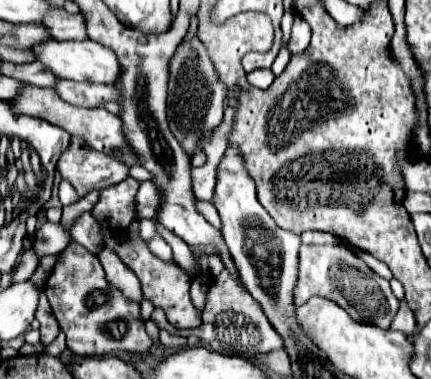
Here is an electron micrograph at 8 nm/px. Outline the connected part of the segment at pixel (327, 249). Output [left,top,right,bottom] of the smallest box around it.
[296,244,400,328]

